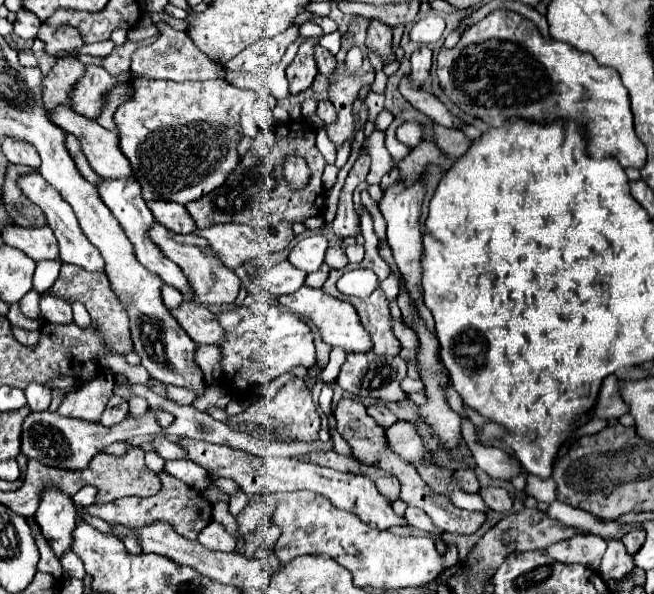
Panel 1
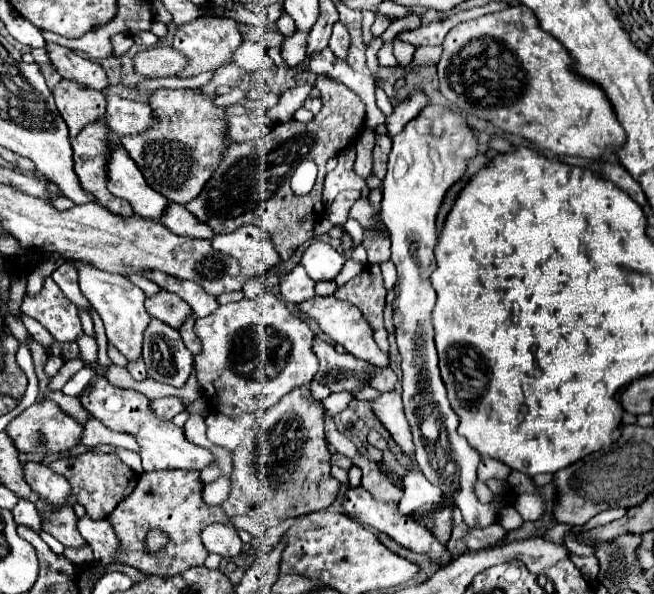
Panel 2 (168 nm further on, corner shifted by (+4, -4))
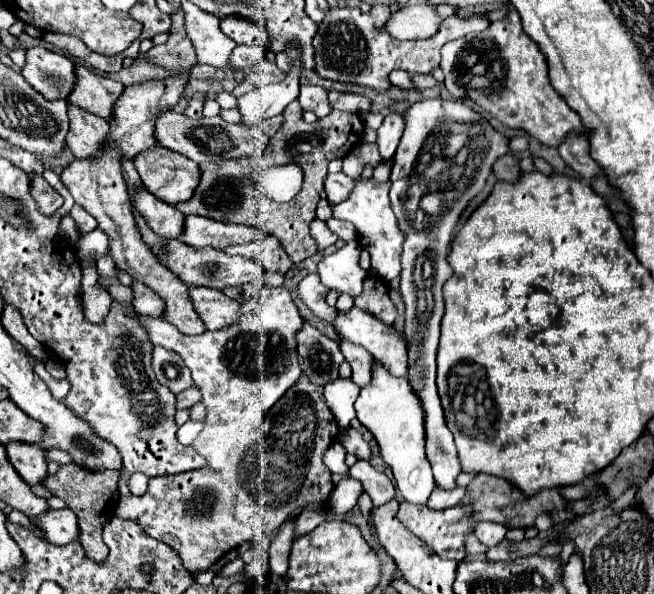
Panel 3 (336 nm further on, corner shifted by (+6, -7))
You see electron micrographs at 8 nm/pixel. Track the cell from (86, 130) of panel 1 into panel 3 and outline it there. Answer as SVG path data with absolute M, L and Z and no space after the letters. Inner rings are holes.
M144 186L136 190L136 210L146 220L146 224L160 236L160 238L178 238L182 232L184 216L178 212L176 206L164 204L162 200L156 200Z

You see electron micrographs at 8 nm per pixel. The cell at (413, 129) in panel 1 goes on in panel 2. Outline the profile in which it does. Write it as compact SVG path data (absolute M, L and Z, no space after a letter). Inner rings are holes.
M426 105L414 121L410 121L398 137L392 139L392 151L388 159L388 173L384 179L382 219L390 229L392 239L392 261L398 269L398 281L394 285L394 323L396 343L402 355L402 401L410 429L414 433L416 457L422 473L432 485L440 487L442 493L450 495L456 507L462 511L468 527L488 527L498 519L498 511L490 503L480 503L474 495L472 485L476 483L476 469L480 455L458 435L458 417L452 411L446 387L442 385L438 371L438 355L434 345L432 309L436 303L436 291L430 283L430 275L436 269L434 245L438 243L436 215L448 193L448 189L460 181L466 173L468 161L480 153L476 131L468 121L446 105ZM424 421L434 421L438 437L428 437L422 431Z

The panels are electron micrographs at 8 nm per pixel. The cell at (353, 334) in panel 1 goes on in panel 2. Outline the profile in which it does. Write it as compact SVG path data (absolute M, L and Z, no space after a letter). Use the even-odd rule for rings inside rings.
M314 297L302 305L298 305L300 311L312 319L318 321L320 329L334 341L340 343L348 349L348 353L352 353L358 359L364 359L376 367L390 367L390 357L388 353L384 353L376 341L374 341L374 331L370 327L370 323L364 319L364 315L360 313L360 309L348 301L340 301L336 297Z

